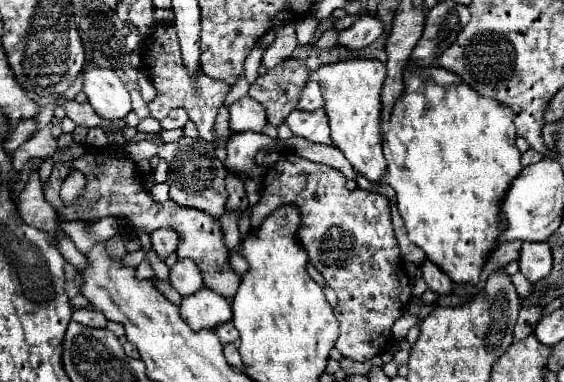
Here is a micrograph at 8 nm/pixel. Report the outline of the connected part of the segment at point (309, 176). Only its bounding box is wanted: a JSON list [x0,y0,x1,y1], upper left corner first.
[250,152,412,362]

